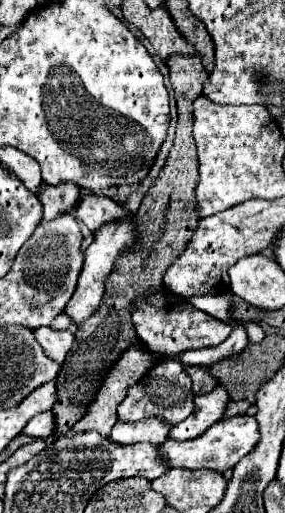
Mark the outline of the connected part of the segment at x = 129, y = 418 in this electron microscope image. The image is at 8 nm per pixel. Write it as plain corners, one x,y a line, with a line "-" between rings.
161,359
157,361
147,375
143,375
133,387
127,389
127,397
117,407
119,421
135,423
141,419
161,419
163,423
175,425
193,411
193,391
191,391
191,379
183,371
183,365
177,359

